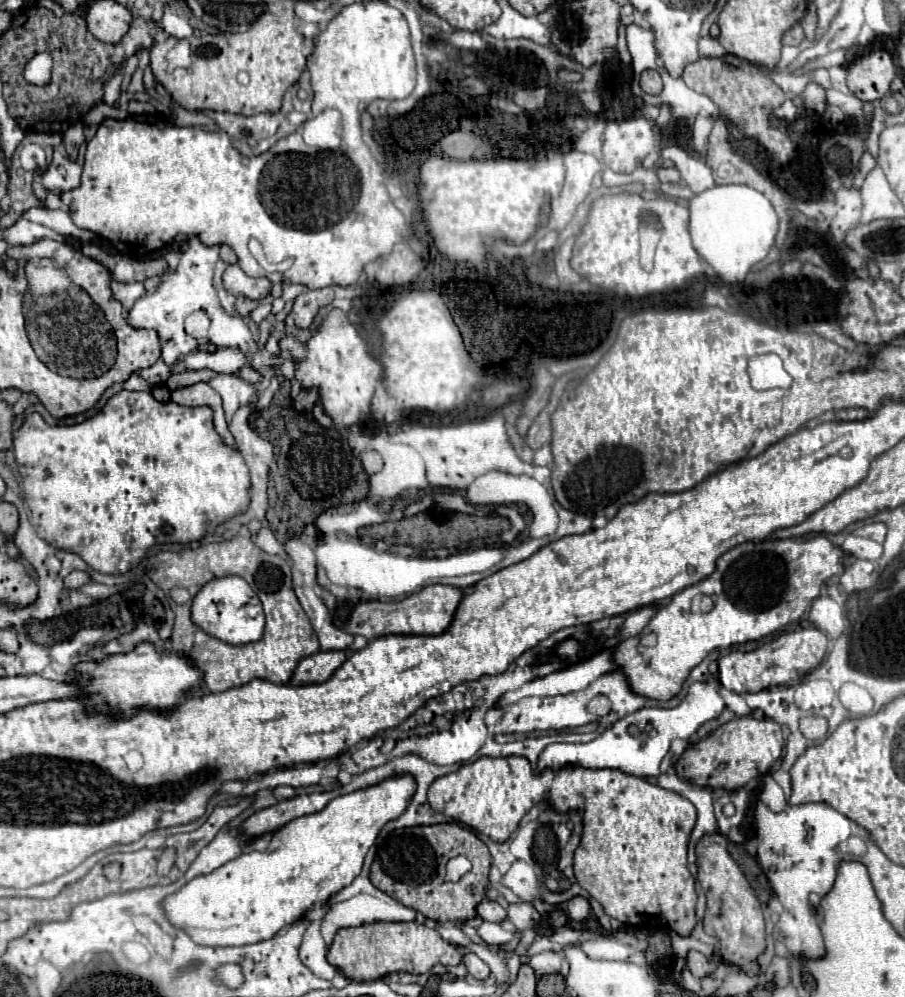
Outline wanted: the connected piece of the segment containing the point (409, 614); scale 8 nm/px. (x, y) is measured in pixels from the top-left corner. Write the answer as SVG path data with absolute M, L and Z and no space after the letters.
M428 585L422 591L410 595L402 601L390 601L390 603L364 601L364 603L358 603L354 607L354 611L350 613L350 617L346 621L346 631L350 635L364 635L366 639L376 639L382 635L410 635L410 633L438 635L450 625L462 595L464 595L464 591L456 589L456 587Z

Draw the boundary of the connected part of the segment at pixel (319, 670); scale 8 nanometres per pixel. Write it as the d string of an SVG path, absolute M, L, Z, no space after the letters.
M320 651L310 657L304 657L296 667L290 685L308 685L326 681L334 669L338 669L346 659L344 651Z

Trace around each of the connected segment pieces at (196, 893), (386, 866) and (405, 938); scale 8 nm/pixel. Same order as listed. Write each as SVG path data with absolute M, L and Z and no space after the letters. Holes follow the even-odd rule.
M404 773L332 799L322 811L280 827L270 849L244 853L166 897L166 917L198 945L246 945L272 939L296 917L310 911L314 901L328 901L360 875L364 857L380 829L406 811L414 791L414 777Z
M440 823L396 829L394 833L390 833L378 847L370 871L370 881L390 897L404 903L406 907L422 913L426 919L432 919L436 923L464 923L478 917L476 905L480 899L486 897L488 869L488 847L470 829L460 827L458 823ZM458 855L464 855L472 863L472 871L466 873L464 879L460 879L458 883L450 883L446 881L446 863L448 859ZM470 885L480 891L480 897L472 897L466 893Z
M370 923L350 929L340 929L328 949L328 963L340 969L352 981L374 981L390 973L412 973L422 975L434 965L460 965L464 955L460 949L440 937L436 929L426 925L410 923Z

